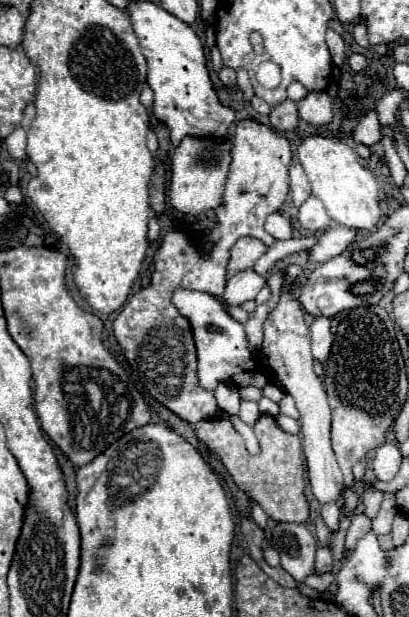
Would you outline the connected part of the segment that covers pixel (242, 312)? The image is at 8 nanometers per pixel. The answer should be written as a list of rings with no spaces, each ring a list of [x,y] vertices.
[[[248,301],[248,303],[244,303],[244,305],[240,305],[240,307],[228,307],[228,311],[230,311],[230,315],[238,321],[238,323],[246,323],[248,321],[248,317],[250,317],[250,313],[256,309],[256,301]]]

